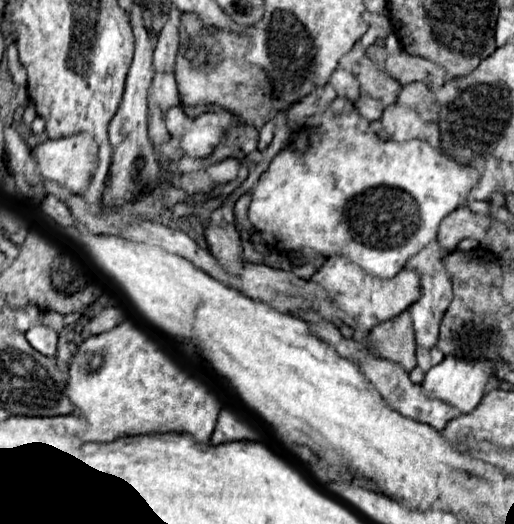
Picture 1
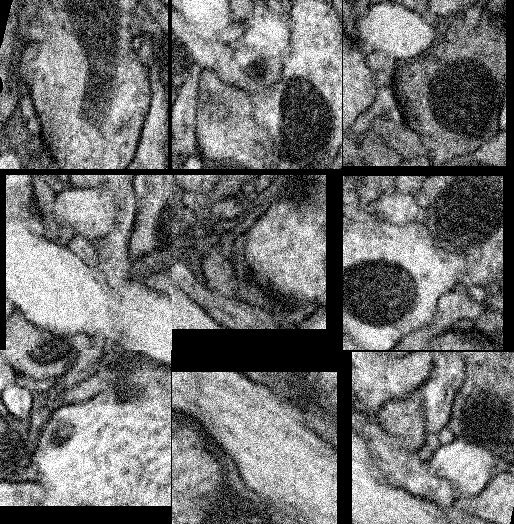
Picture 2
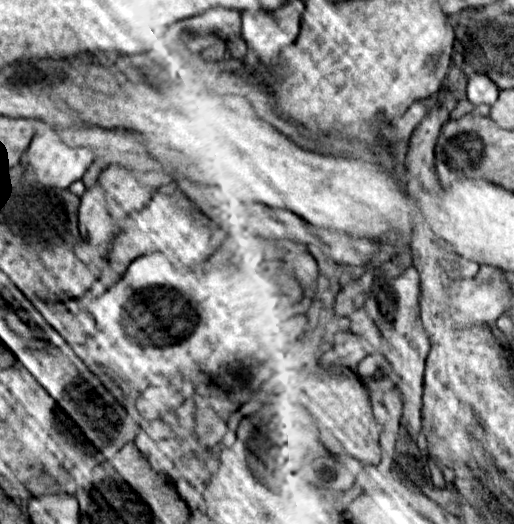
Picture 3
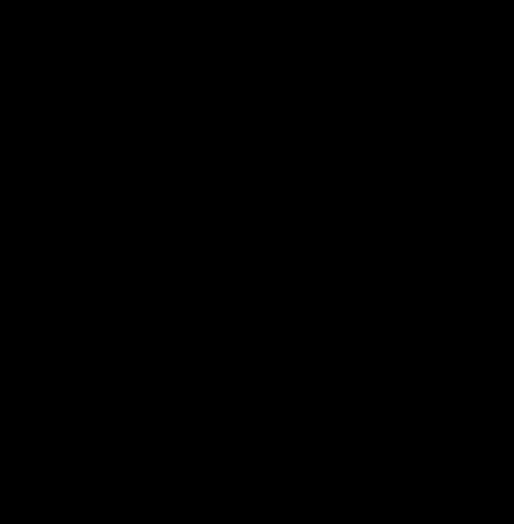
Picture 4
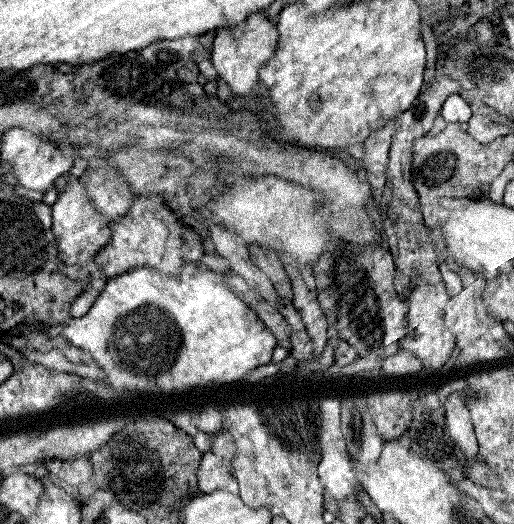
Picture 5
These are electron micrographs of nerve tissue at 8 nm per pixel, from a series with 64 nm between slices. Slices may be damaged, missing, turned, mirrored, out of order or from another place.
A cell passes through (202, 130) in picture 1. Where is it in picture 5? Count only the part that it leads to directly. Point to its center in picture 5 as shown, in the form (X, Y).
(401, 364)

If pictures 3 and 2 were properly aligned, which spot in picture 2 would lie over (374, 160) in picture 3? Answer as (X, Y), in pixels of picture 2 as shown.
(138, 354)

